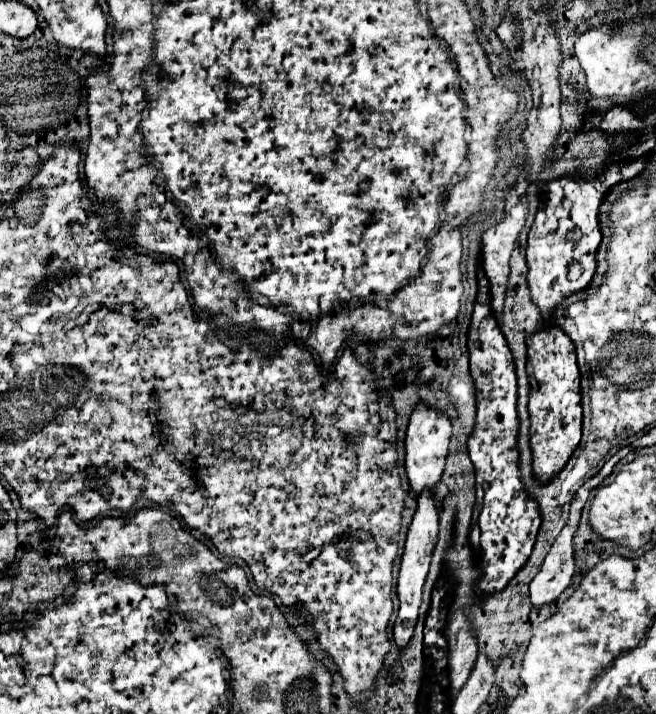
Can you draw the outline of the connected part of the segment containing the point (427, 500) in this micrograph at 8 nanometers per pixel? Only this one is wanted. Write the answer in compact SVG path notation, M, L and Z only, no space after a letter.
M424 491L424 493L418 495L418 509L416 509L412 525L408 529L402 567L400 567L400 577L398 577L400 611L398 611L398 619L394 623L394 641L396 641L398 647L408 645L408 641L412 639L416 619L418 619L418 609L420 609L420 603L422 603L422 585L424 585L424 579L428 575L428 565L430 565L430 557L432 557L432 551L434 551L436 539L438 539L438 511L436 511L436 505L434 505L434 491Z

